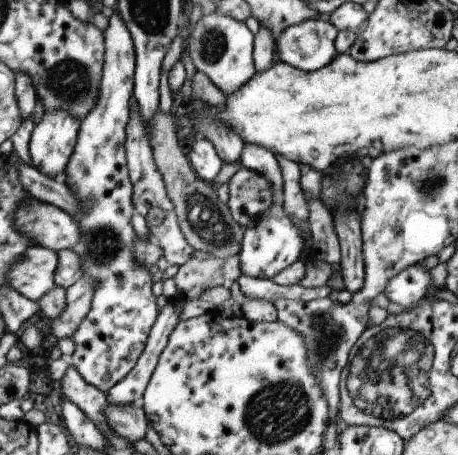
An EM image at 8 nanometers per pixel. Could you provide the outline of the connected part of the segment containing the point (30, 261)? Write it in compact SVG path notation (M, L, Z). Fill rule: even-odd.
M34 245L24 258L13 264L7 274L7 282L29 300L38 302L55 288L58 266L59 254L55 250Z

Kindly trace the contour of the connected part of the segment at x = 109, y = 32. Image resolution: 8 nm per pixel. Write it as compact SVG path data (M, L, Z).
M115 9L109 18L109 24L104 31L106 36L106 63L104 64L103 82L101 83L101 96L95 106L95 110L83 120L81 124L78 144L74 155L66 168L63 177L71 192L79 198L83 212L75 217L81 226L81 240L73 246L73 250L81 257L81 268L85 275L92 276L97 280L92 308L77 332L73 334L75 342L75 354L70 364L79 370L81 376L101 392L108 393L116 384L119 384L139 362L139 358L149 342L151 330L158 322L158 316L162 314L157 306L157 297L153 294L153 274L149 268L141 266L135 242L137 235L133 228L133 214L135 204L133 201L134 185L131 182L130 168L127 160L127 126L130 123L129 108L131 98L134 96L134 84L136 77L136 48L134 37L130 28L127 28L123 16Z

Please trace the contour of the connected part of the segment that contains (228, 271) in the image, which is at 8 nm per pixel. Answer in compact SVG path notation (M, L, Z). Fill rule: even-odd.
M240 254L231 258L191 258L173 276L184 301L200 299L207 290L228 286L242 275Z

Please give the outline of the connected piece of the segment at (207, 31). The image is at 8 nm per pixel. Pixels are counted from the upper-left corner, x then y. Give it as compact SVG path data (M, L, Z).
M217 14L205 16L198 21L191 33L188 54L197 70L204 72L215 82L217 88L231 96L241 90L256 73L254 42L256 34L249 30L245 22Z

